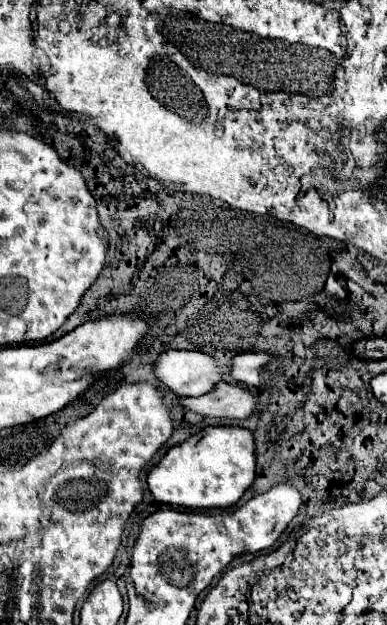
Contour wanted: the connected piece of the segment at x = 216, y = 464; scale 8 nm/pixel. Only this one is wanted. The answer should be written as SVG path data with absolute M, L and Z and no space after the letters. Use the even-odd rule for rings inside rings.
M206 427L184 443L172 447L148 473L148 487L156 501L190 507L232 507L256 479L254 435L242 427Z

